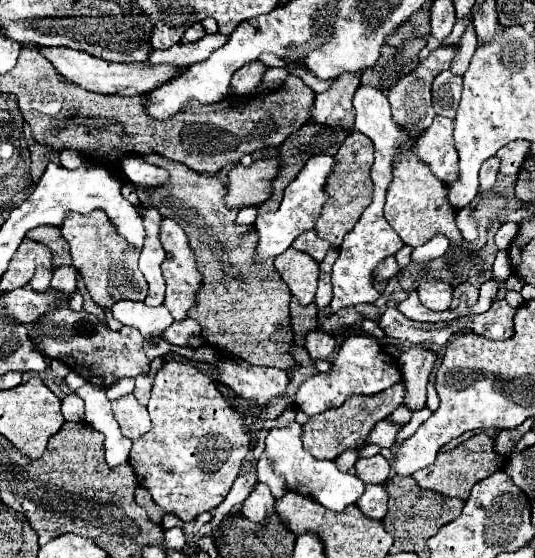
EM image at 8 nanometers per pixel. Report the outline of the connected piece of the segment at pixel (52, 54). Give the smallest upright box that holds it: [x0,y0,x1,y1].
[40,48,182,96]

